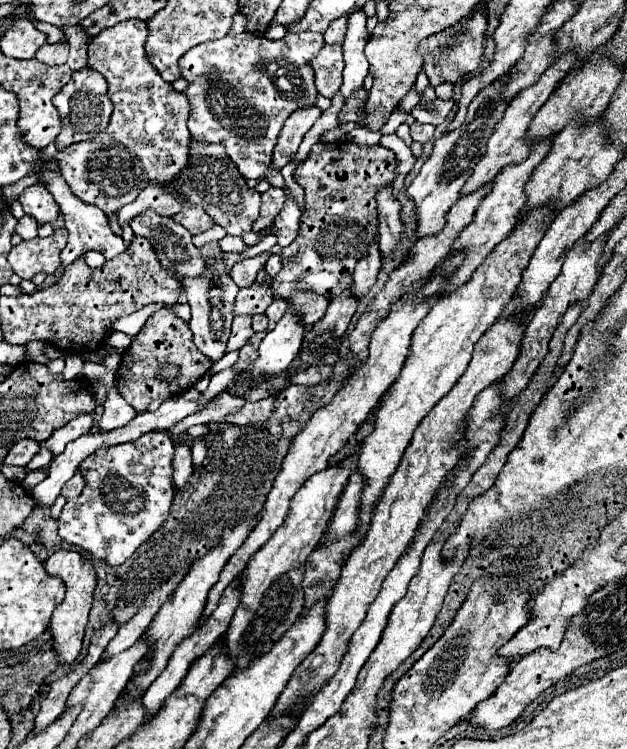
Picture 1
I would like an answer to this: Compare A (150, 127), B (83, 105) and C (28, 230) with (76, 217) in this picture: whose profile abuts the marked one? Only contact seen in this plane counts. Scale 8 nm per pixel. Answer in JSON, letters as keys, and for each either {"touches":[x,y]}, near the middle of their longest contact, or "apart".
{"A":{"touches":[76,195]},"B":"apart","C":"apart"}

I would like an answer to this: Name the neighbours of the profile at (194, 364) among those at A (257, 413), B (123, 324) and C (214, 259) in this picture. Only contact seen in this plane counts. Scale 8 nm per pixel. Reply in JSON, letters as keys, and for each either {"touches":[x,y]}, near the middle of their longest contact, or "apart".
{"A":"apart","B":{"touches":[148,318]},"C":{"touches":[196,345]}}

